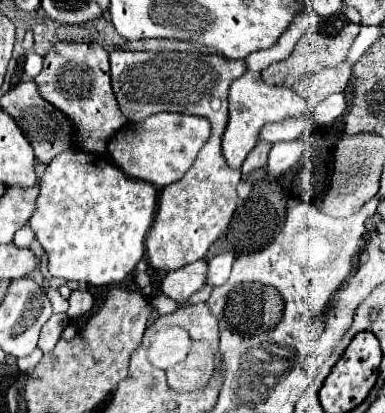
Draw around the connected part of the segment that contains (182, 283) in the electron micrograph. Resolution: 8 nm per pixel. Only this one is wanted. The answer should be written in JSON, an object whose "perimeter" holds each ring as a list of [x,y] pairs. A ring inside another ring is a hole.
{"perimeter":[[[195,261],[177,271],[169,271],[161,283],[161,289],[167,297],[181,303],[181,301],[187,301],[195,291],[203,287],[205,275],[207,275],[207,263]]]}

